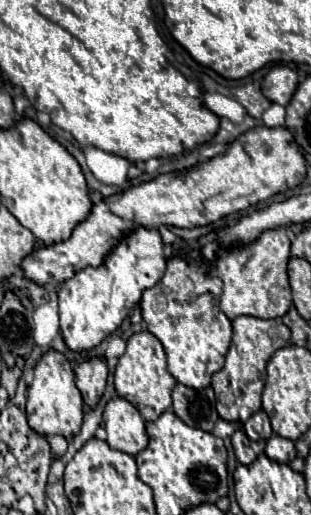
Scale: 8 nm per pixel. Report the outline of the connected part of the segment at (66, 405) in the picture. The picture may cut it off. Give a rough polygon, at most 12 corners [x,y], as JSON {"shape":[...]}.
{"shape":[[49,350],[27,390],[27,424],[73,438],[83,398],[69,360]]}

